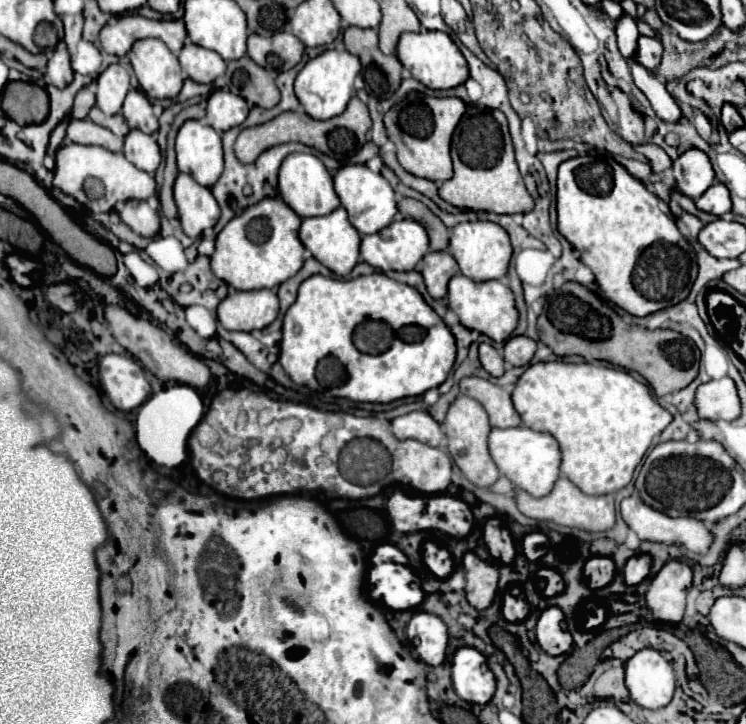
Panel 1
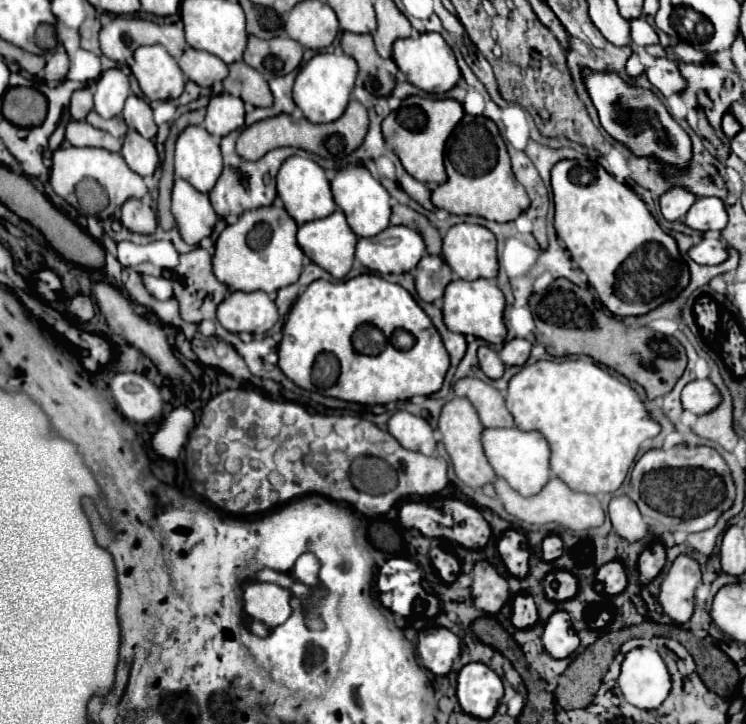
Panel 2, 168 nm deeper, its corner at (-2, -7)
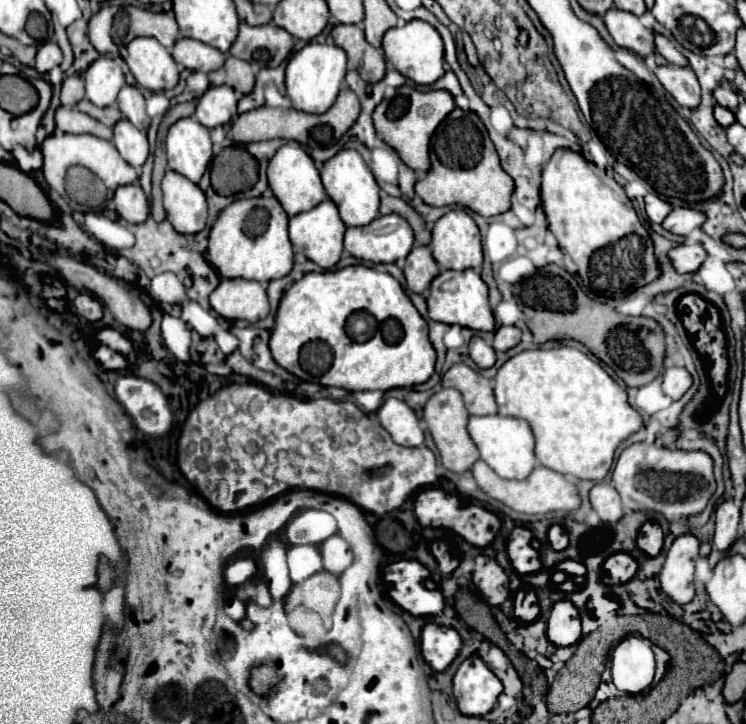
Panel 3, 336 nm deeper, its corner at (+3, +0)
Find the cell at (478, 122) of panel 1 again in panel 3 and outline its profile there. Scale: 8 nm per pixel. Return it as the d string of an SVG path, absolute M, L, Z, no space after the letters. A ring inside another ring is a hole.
M455 108L439 124L433 140L433 150L439 162L455 172L427 172L427 176L415 184L415 192L423 198L425 204L459 204L481 216L497 216L511 208L511 192L515 192L515 184L511 184L511 176L499 168L499 154L495 152L495 144L491 142L485 124L479 120L479 116L475 116L475 112Z

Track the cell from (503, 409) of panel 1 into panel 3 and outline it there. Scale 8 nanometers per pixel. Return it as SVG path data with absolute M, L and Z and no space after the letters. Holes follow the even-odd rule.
M465 364L451 366L445 374L441 384L445 388L455 388L463 394L467 412L471 416L487 416L497 414L495 394L493 394L493 382L483 378L479 372L471 370Z

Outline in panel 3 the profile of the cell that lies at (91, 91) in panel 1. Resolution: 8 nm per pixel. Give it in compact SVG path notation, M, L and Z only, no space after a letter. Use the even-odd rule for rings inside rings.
M81 74L65 78L63 90L61 90L61 104L73 108L83 98L85 98L85 78Z

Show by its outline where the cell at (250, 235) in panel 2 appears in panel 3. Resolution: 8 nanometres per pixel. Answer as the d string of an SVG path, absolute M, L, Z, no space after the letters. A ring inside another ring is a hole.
M273 196L235 200L213 224L207 256L213 268L227 278L245 278L257 282L283 278L293 268L293 248L287 234L287 224L289 216Z

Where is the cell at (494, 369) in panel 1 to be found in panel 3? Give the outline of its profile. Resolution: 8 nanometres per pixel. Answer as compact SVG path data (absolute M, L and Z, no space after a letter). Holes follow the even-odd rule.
M473 336L469 342L469 354L479 368L491 368L495 364L495 350L483 342L483 338Z

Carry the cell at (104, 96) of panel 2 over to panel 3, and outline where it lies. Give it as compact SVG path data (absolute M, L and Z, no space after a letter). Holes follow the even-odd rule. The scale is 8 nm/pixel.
M101 56L99 60L95 60L95 64L91 64L83 76L87 82L85 98L99 108L115 104L119 88L125 86L125 76L121 68L109 56Z

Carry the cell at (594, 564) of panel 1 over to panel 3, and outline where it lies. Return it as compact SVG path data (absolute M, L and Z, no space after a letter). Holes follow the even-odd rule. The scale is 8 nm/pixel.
M617 552L617 554L609 556L603 564L605 584L623 584L623 582L631 580L635 572L637 572L637 562L625 552Z

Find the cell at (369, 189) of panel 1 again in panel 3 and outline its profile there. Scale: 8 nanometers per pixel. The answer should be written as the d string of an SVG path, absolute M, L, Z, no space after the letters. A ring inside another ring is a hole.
M341 150L333 158L329 158L323 164L321 180L329 198L337 204L341 220L347 226L367 226L379 216L379 186L357 150Z

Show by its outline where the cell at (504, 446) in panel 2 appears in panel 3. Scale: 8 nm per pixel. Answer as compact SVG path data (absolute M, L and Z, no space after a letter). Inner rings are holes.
M501 406L495 416L471 416L469 420L469 434L479 448L481 460L487 462L501 478L507 480L525 480L533 468L535 468L535 436L531 432L531 426L523 418L503 416Z

